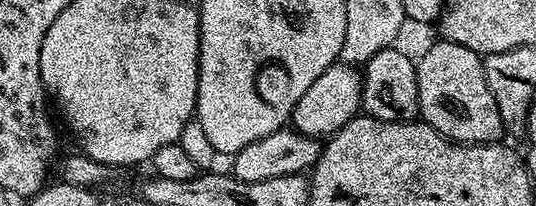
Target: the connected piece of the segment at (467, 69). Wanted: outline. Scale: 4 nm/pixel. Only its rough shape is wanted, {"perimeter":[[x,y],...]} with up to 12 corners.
{"perimeter":[[439,42],[415,60],[419,118],[454,143],[497,142],[484,59]]}

